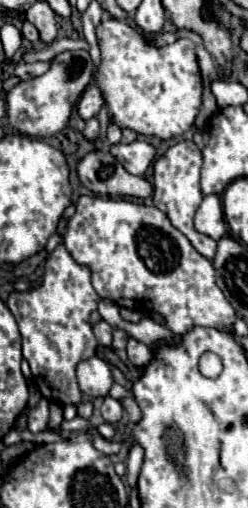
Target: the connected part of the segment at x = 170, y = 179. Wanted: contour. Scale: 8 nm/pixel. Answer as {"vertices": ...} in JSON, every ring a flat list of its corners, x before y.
{"vertices":[[179,141,173,147,169,147,153,163,153,197,151,199,153,199,153,205,157,209,161,209,171,219,171,223,191,241,191,245,203,257,213,259,217,243,211,237,199,233,195,229,195,225,193,225,193,215,195,215,197,207,203,201,203,193,199,189,199,169,201,169,201,163,203,163,201,149,193,141]]}

